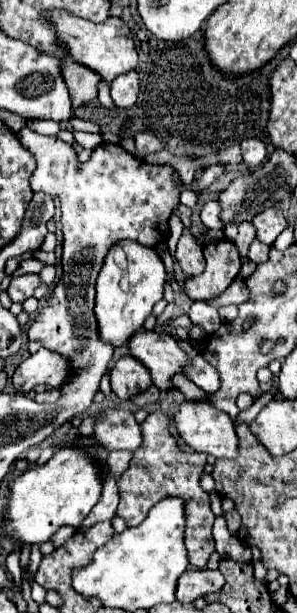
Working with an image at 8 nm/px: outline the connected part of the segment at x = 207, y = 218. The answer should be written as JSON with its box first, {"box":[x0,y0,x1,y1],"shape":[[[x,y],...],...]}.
{"box":[200,200,224,230],"shape":[[[210,200],[204,204],[200,216],[202,216],[202,222],[206,228],[218,228],[218,230],[224,230],[224,220],[220,218],[220,204],[216,200]]]}

